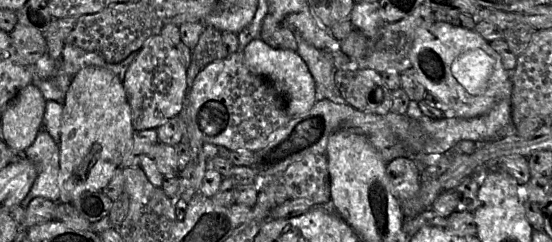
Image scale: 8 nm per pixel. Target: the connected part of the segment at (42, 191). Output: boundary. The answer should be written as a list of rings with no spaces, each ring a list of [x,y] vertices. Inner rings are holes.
[[[41,129],[24,153],[25,157],[36,166],[37,177],[30,191],[19,205],[27,208],[31,200],[36,197],[46,198],[53,202],[59,201],[60,151],[58,144],[45,130]]]

